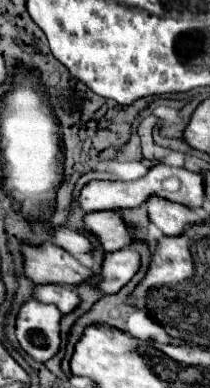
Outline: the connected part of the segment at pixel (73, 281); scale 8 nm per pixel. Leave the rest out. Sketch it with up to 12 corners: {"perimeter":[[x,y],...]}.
{"perimeter":[[23,247],[25,273],[37,283],[93,279],[65,249]]}

